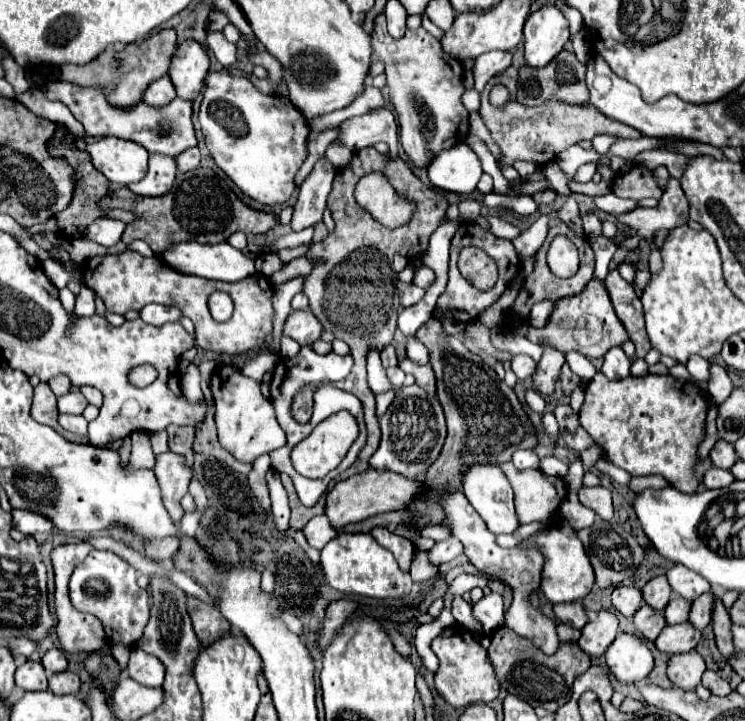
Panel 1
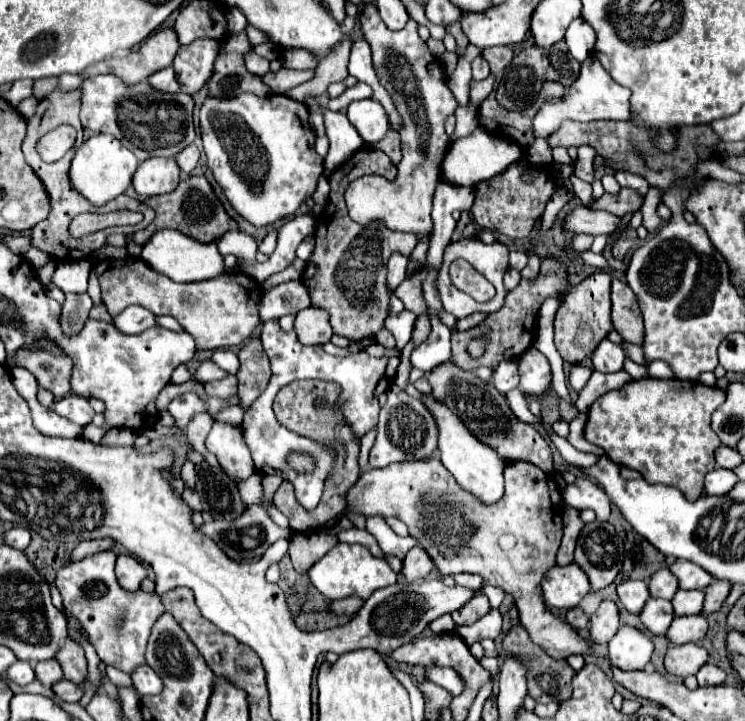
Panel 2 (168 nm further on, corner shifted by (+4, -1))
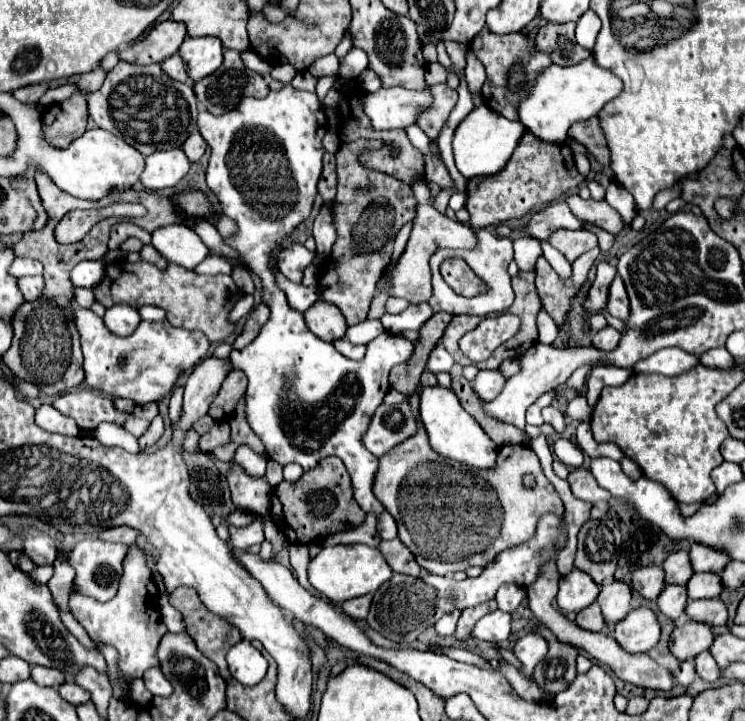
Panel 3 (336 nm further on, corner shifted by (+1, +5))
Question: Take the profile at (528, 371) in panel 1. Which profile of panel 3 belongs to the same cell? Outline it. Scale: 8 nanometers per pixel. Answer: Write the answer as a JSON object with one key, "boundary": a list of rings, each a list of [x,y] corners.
{"boundary":[[[481,370],[475,380],[473,380],[473,392],[483,400],[493,400],[497,396],[497,392],[501,392],[501,388],[505,386],[505,380],[501,380],[501,376],[497,376],[497,370]]]}

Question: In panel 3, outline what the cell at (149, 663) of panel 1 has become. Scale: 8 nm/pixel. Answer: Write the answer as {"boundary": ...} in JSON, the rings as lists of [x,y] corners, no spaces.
{"boundary":[[[149,668],[149,672],[143,676],[143,682],[153,696],[169,696],[169,692],[173,692],[171,682],[161,674],[161,668]]]}

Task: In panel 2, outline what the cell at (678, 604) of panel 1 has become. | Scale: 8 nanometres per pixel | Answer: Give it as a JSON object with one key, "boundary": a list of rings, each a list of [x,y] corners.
{"boundary":[[[678,590],[672,598],[676,616],[692,616],[702,610],[702,590]]]}

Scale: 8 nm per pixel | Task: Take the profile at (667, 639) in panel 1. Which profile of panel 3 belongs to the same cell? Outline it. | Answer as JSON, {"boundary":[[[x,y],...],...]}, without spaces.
{"boundary":[[[719,598],[689,600],[685,612],[691,620],[697,620],[697,622],[707,622],[711,626],[727,624],[727,606]]]}

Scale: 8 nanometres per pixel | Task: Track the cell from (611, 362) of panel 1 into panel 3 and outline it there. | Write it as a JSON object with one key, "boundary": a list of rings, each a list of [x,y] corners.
{"boundary":[[[605,326],[593,334],[593,346],[601,348],[601,350],[611,350],[611,348],[617,348],[619,338],[621,338],[621,334],[613,326]]]}

